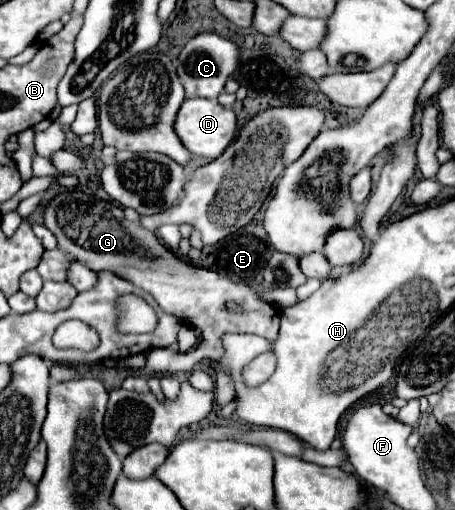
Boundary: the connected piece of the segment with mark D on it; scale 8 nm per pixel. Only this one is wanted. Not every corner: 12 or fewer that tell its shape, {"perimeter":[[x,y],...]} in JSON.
{"perimeter":[[193,98],[177,114],[191,154],[215,160],[235,140],[237,116]]}

